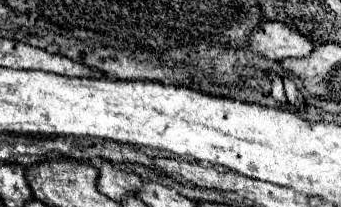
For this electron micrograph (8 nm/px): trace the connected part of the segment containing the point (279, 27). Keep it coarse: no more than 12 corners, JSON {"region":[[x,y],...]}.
{"region":[[265,21],[251,47],[273,61],[309,57],[317,43],[285,23]]}

